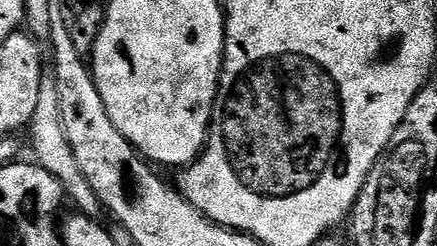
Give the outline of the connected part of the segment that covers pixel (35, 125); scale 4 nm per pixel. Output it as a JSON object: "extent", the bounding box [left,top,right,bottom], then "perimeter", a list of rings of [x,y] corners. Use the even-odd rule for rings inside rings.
{"extent":[29,74,103,219],"perimeter":[[[46,74],[41,78],[40,94],[38,107],[35,108],[35,116],[32,117],[29,126],[29,138],[36,154],[38,165],[55,175],[60,180],[61,185],[65,187],[66,197],[75,202],[75,208],[89,218],[100,219],[103,214],[103,204],[87,178],[83,176],[82,169],[79,168],[78,161],[75,160],[75,154],[70,148],[70,142],[66,138],[65,125],[62,123],[61,100],[58,96],[56,79],[52,75]]]}

